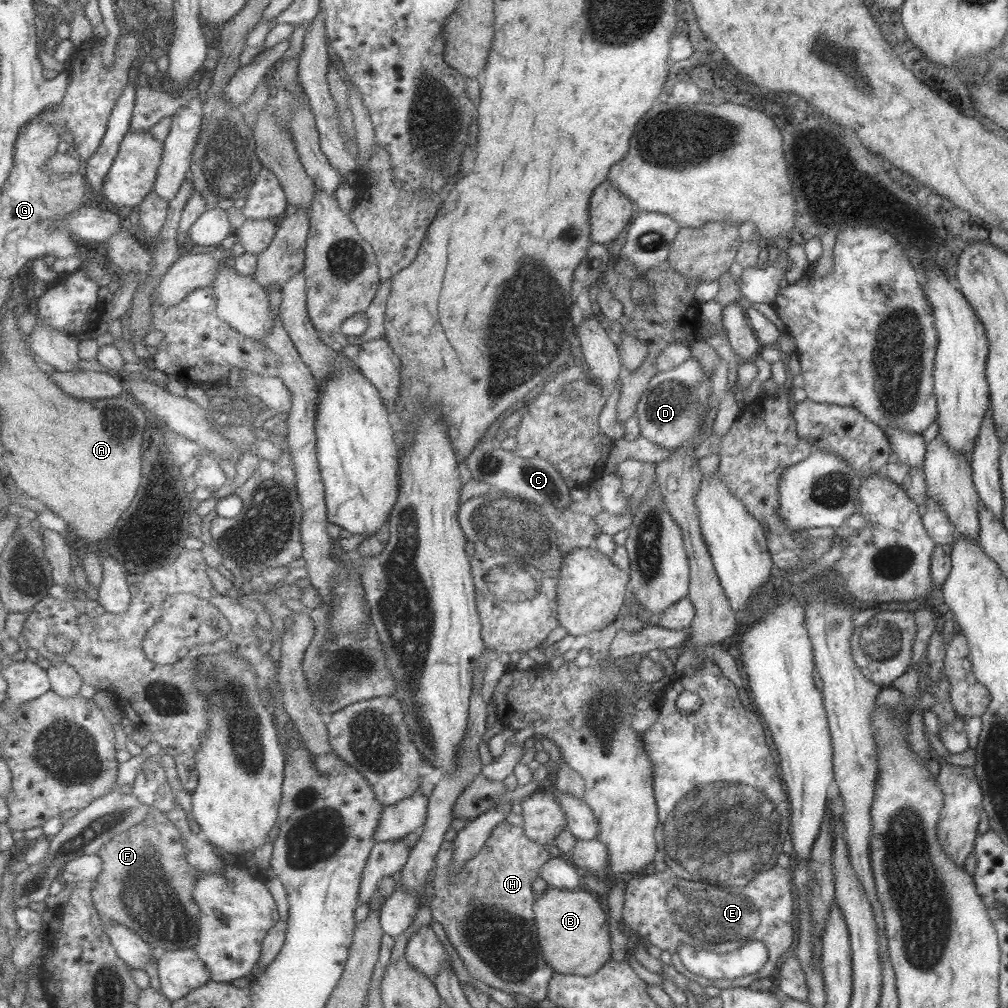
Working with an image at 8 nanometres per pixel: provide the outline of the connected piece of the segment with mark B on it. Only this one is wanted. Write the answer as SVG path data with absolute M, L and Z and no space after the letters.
M550 887L537 899L535 911L546 959L557 973L588 977L608 964L612 948L606 912L600 908L590 890L585 887L578 890Z

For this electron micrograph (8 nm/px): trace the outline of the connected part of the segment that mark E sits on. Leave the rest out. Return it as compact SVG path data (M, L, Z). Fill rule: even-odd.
M780 866L758 872L744 887L730 887L691 881L676 877L667 868L663 874L628 876L624 893L621 922L631 930L632 938L641 936L648 942L671 954L676 970L701 987L717 987L720 991L735 987L750 987L754 981L770 978L778 971L780 957L793 954L794 893L792 872ZM750 940L762 940L769 950L769 958L763 968L752 974L727 981L712 981L688 971L681 962L679 946L690 944L700 950L724 953L742 948Z

